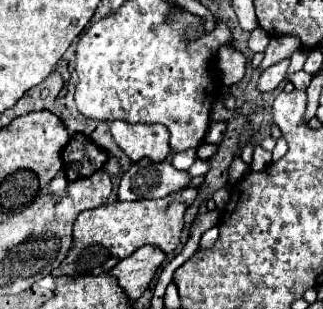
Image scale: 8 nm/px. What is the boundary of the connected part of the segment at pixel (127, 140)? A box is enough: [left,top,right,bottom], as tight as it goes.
[111,122,171,162]

